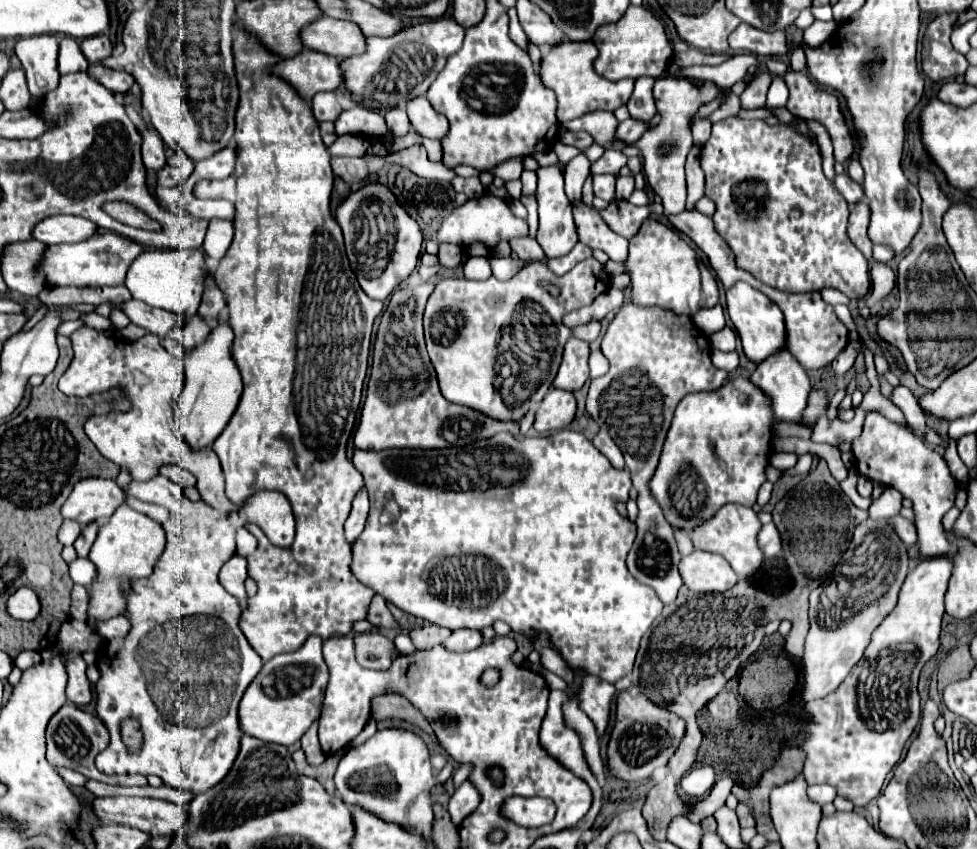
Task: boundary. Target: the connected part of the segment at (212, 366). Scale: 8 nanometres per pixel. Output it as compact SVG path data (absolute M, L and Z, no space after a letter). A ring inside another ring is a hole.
M220 318L220 326L216 326L216 330L210 332L204 344L192 352L186 352L184 356L186 378L176 418L188 446L196 452L212 446L212 442L222 434L222 430L226 428L238 406L242 394L242 378L236 364L232 362L230 350L232 350L232 330L226 324L226 320Z

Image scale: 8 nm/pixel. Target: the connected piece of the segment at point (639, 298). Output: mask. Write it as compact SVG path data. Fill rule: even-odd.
M658 220L644 222L640 230L630 238L630 256L626 260L632 280L632 300L642 306L664 306L676 310L676 314L696 314L700 308L712 308L720 300L716 278L702 278L696 252L670 228L670 238L666 238L666 224Z

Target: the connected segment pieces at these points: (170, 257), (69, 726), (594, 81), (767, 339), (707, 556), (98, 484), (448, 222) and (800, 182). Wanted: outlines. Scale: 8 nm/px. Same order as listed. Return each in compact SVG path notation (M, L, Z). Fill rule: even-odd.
M146 250L126 272L126 288L134 300L176 312L182 318L196 316L204 294L206 258L202 250Z
M64 704L48 722L48 728L46 728L46 746L48 746L48 752L46 752L46 760L52 764L52 766L62 766L62 768L72 768L80 774L84 774L86 778L92 778L92 780L100 780L104 784L118 784L118 786L146 786L146 776L108 776L104 772L100 772L96 766L94 766L94 758L100 750L104 750L110 742L110 734L108 734L108 728L104 726L104 722L100 722L98 716L86 712L86 710L80 710L78 706L72 706L72 704Z
M568 40L562 46L556 46L556 50L550 50L540 66L540 76L544 86L548 86L550 90L556 92L558 98L558 110L556 116L560 122L568 122L574 120L586 112L594 112L594 110L616 110L618 106L626 104L632 96L634 90L634 80L606 80L602 76L596 74L594 70L594 60L598 58L598 48L594 46L592 40L586 42L576 42L576 40Z
M736 282L732 288L726 290L726 302L728 302L730 320L742 340L744 354L750 360L762 362L764 358L768 358L768 354L776 354L778 350L784 348L784 340L786 340L784 314L766 294L762 294L760 290L752 288L746 282Z
M694 550L690 556L682 558L678 570L684 584L694 592L726 592L736 582L738 576L732 566L720 556L704 550Z
M86 478L74 486L72 494L62 506L62 516L86 526L90 522L108 520L124 502L126 494L114 480Z
M492 194L470 198L466 204L454 208L450 216L442 222L440 230L442 230L442 242L462 242L462 246L470 246L472 242L482 242L490 248L494 248L500 240L528 236L528 224L510 212L506 200Z
M732 116L712 124L712 136L700 154L706 172L706 196L716 202L714 226L736 254L736 262L764 284L786 292L812 292L836 288L850 300L864 298L870 290L868 260L846 234L848 204L822 172L820 148L796 134L790 126L770 126L764 120Z

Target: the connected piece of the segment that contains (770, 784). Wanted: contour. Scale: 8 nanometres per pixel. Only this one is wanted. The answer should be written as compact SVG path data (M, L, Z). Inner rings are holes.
M786 748L780 756L780 760L762 774L760 778L760 784L758 788L754 788L750 794L748 790L740 792L738 798L742 802L748 802L748 804L764 804L766 810L768 810L768 794L772 788L776 786L784 786L786 782L792 782L798 774L802 774L802 768L804 768L804 760L806 760L806 752L800 750L800 748Z

